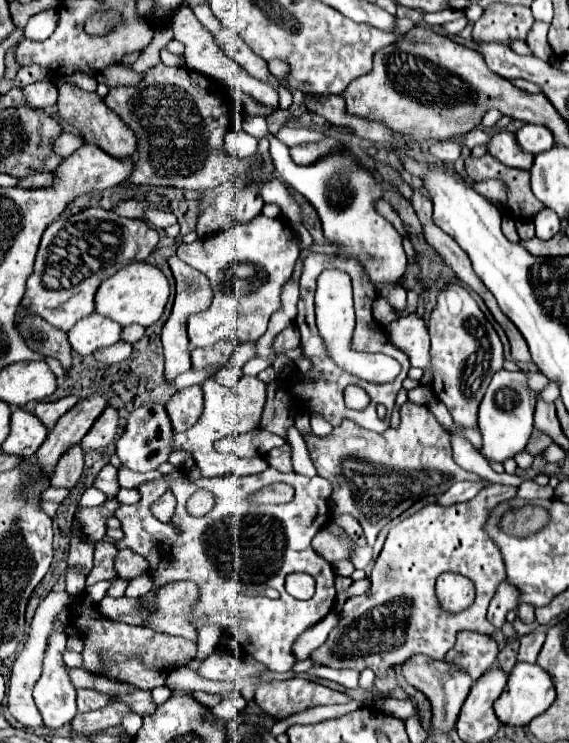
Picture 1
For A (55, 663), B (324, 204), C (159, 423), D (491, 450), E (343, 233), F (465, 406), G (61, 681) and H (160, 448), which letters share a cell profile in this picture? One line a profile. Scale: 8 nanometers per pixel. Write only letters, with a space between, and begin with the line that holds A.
A G
B E
C H
D
F

